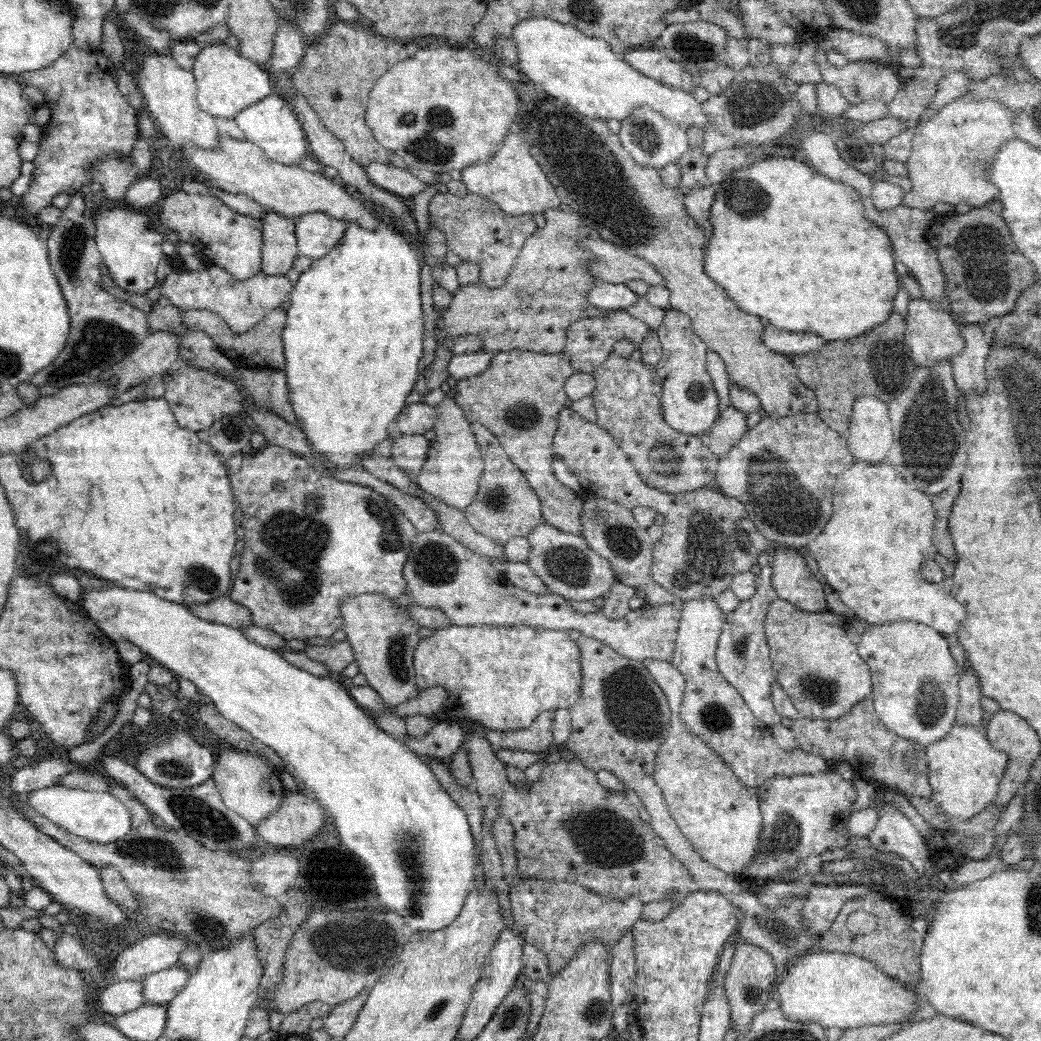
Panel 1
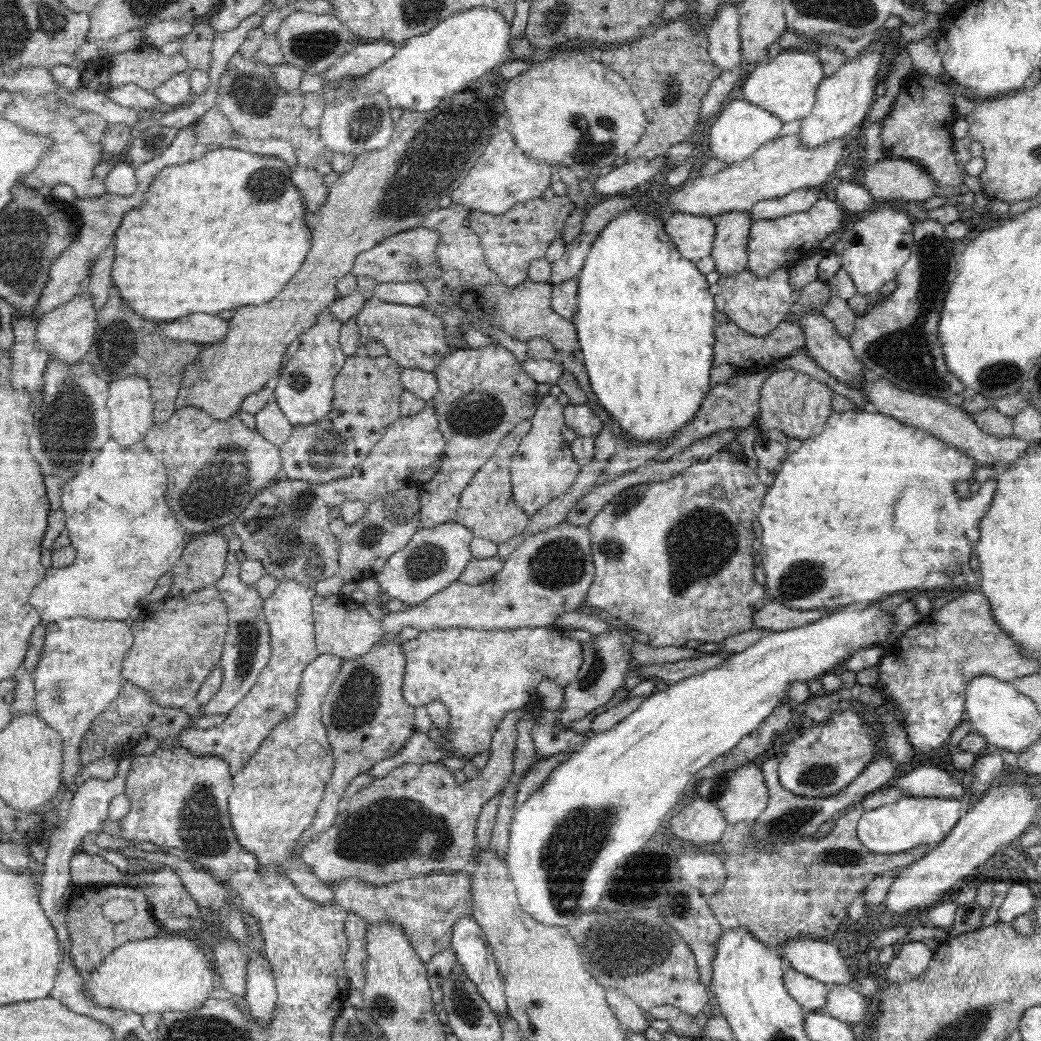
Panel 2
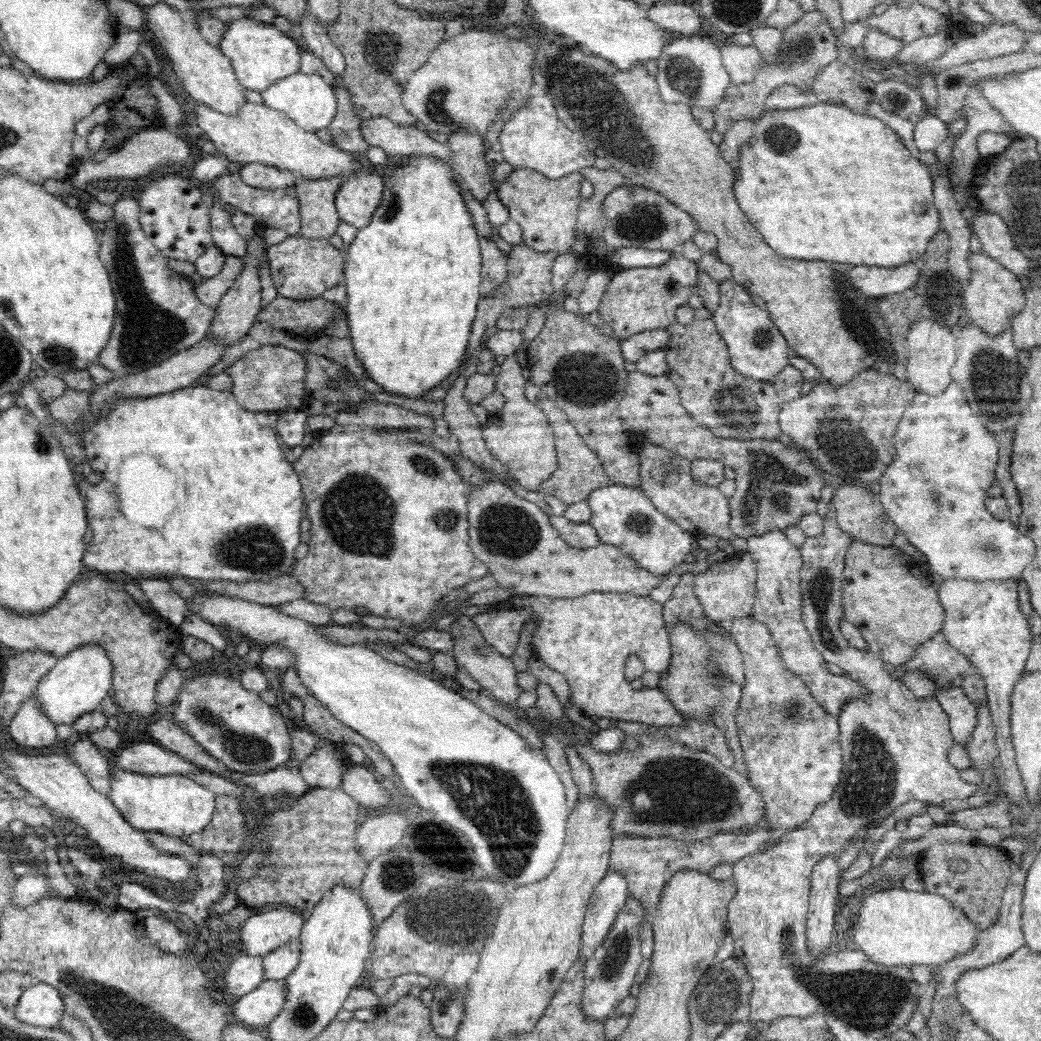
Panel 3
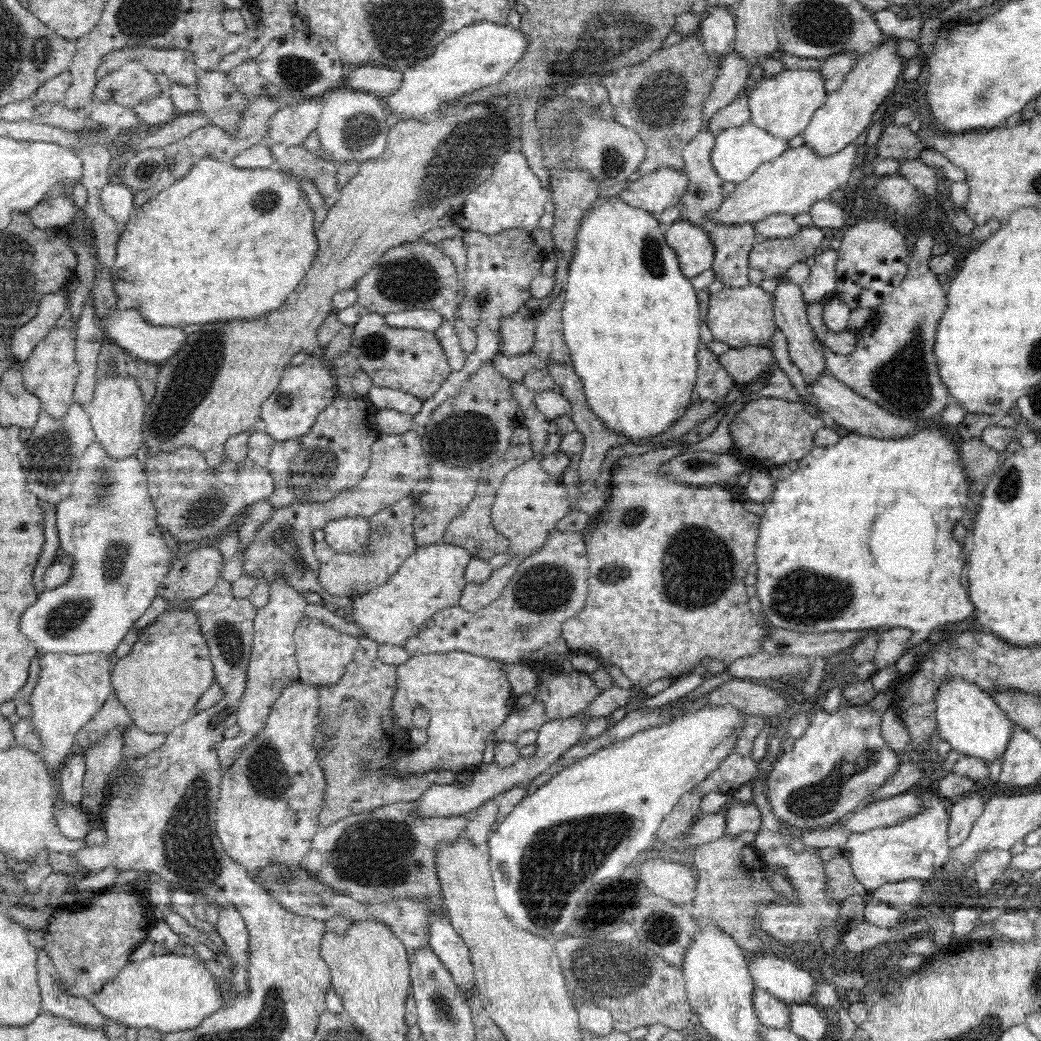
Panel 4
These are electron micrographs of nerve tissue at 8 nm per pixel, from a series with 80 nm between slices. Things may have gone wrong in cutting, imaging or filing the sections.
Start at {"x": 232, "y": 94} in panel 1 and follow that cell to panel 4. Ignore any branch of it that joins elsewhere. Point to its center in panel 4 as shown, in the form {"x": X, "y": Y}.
{"x": 781, "y": 104}

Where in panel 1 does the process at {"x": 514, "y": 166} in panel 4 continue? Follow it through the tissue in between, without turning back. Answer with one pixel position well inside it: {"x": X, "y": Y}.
{"x": 518, "y": 184}

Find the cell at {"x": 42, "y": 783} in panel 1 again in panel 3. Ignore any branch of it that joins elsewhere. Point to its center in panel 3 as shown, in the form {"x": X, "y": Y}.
{"x": 149, "y": 759}

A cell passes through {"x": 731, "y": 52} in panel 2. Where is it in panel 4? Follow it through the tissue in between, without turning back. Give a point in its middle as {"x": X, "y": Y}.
{"x": 717, "y": 29}

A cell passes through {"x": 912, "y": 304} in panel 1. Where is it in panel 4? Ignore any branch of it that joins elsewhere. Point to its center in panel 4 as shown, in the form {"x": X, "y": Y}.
{"x": 49, "y": 373}

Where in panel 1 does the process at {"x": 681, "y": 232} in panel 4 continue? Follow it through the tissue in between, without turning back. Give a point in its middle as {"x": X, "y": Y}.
{"x": 318, "y": 236}

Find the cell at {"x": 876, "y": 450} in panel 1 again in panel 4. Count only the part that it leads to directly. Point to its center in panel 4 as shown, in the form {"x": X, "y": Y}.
{"x": 115, "y": 413}

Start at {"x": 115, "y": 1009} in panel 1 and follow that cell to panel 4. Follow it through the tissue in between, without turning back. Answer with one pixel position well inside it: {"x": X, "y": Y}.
{"x": 805, "y": 1021}

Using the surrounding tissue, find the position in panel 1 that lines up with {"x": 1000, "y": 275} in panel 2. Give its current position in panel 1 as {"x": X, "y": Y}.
{"x": 3, "y": 258}

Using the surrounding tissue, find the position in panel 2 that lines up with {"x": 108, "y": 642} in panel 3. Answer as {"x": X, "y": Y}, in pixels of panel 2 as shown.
{"x": 960, "y": 661}

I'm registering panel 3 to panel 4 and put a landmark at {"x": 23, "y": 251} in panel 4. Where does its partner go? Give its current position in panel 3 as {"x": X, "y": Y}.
{"x": 1021, "y": 181}

